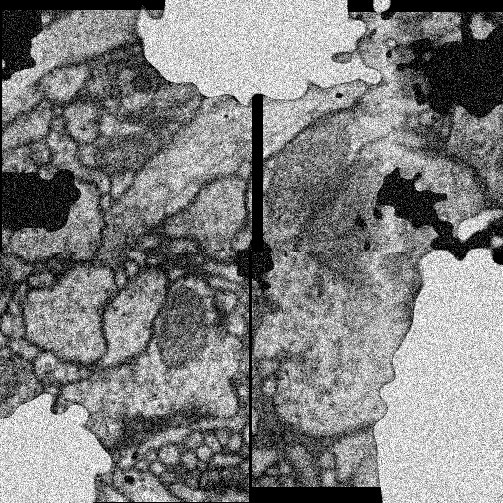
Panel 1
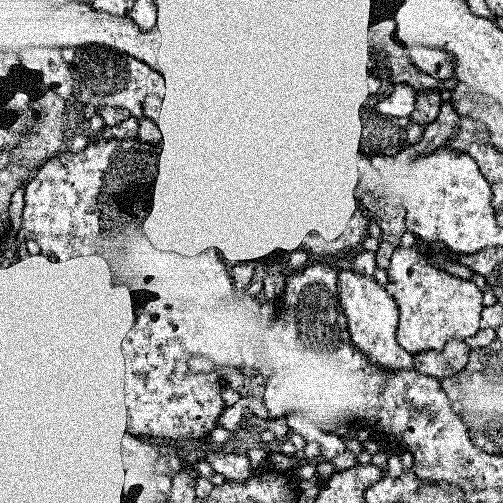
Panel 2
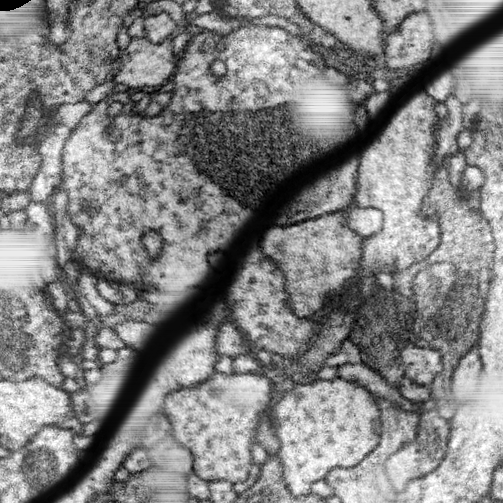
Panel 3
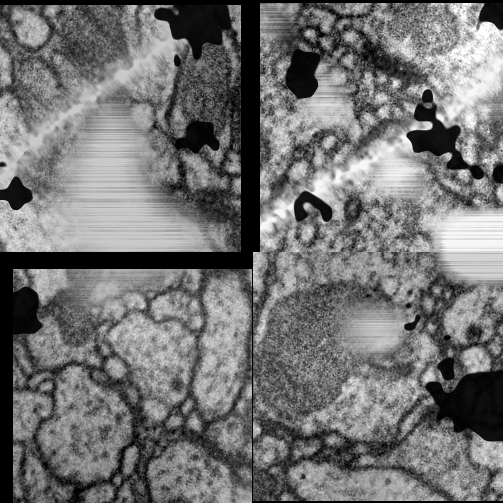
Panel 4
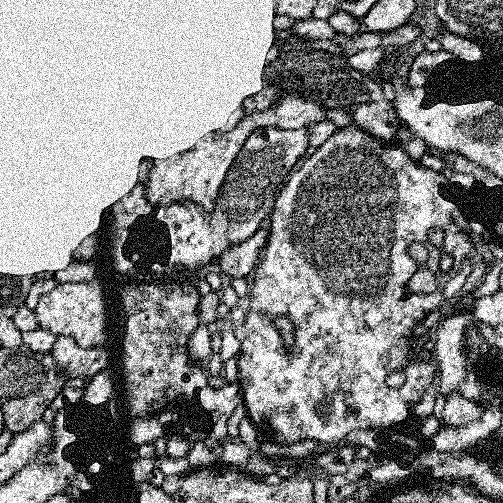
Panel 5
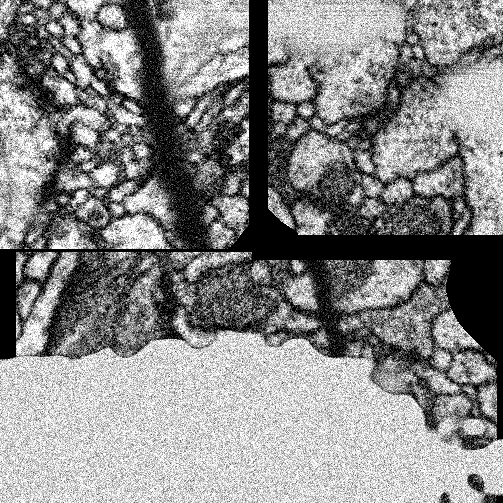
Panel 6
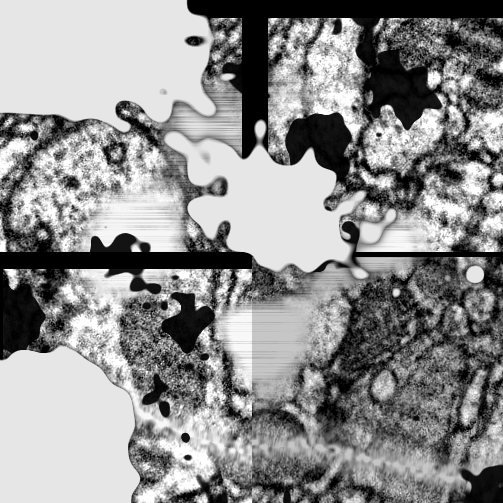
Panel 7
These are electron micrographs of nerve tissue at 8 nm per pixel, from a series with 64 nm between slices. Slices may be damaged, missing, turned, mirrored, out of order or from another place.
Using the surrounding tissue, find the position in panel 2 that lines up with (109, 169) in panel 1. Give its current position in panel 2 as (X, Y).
(396, 149)

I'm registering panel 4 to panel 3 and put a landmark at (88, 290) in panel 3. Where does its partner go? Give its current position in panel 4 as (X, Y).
(392, 108)

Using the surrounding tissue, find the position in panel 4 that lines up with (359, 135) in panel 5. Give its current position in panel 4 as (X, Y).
(270, 424)

